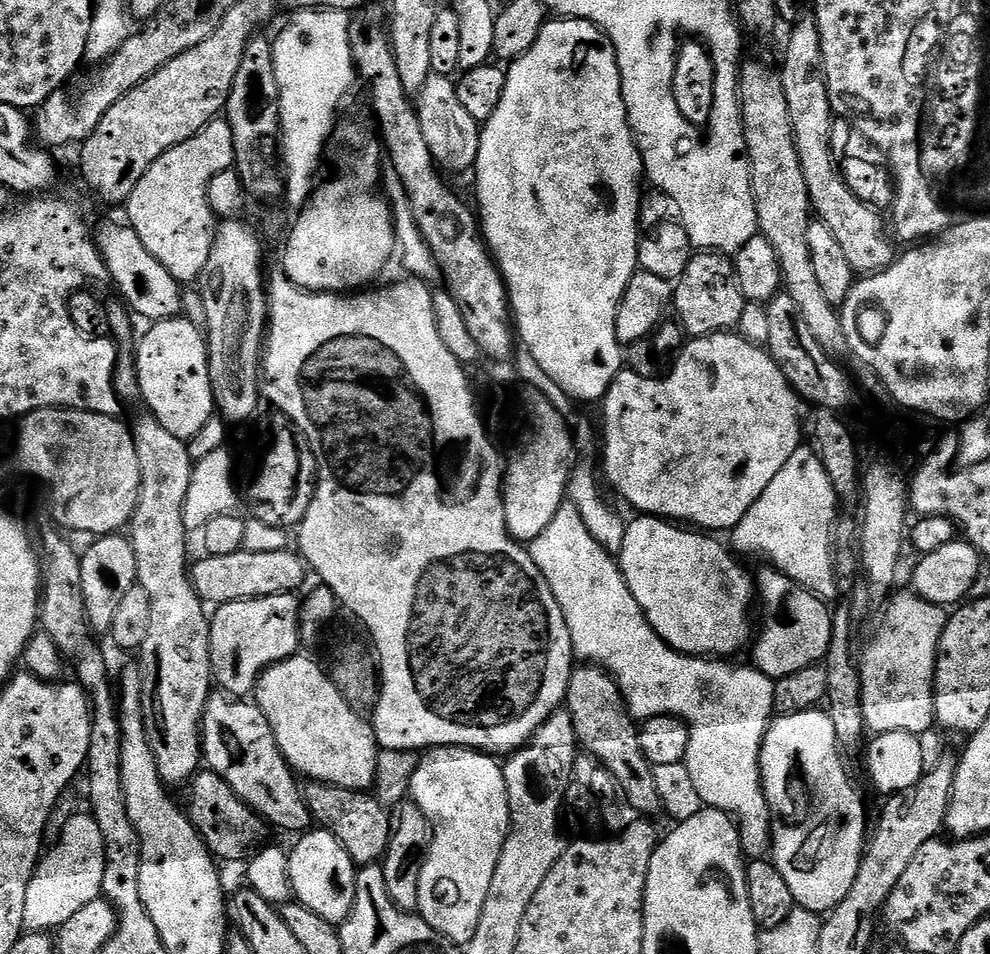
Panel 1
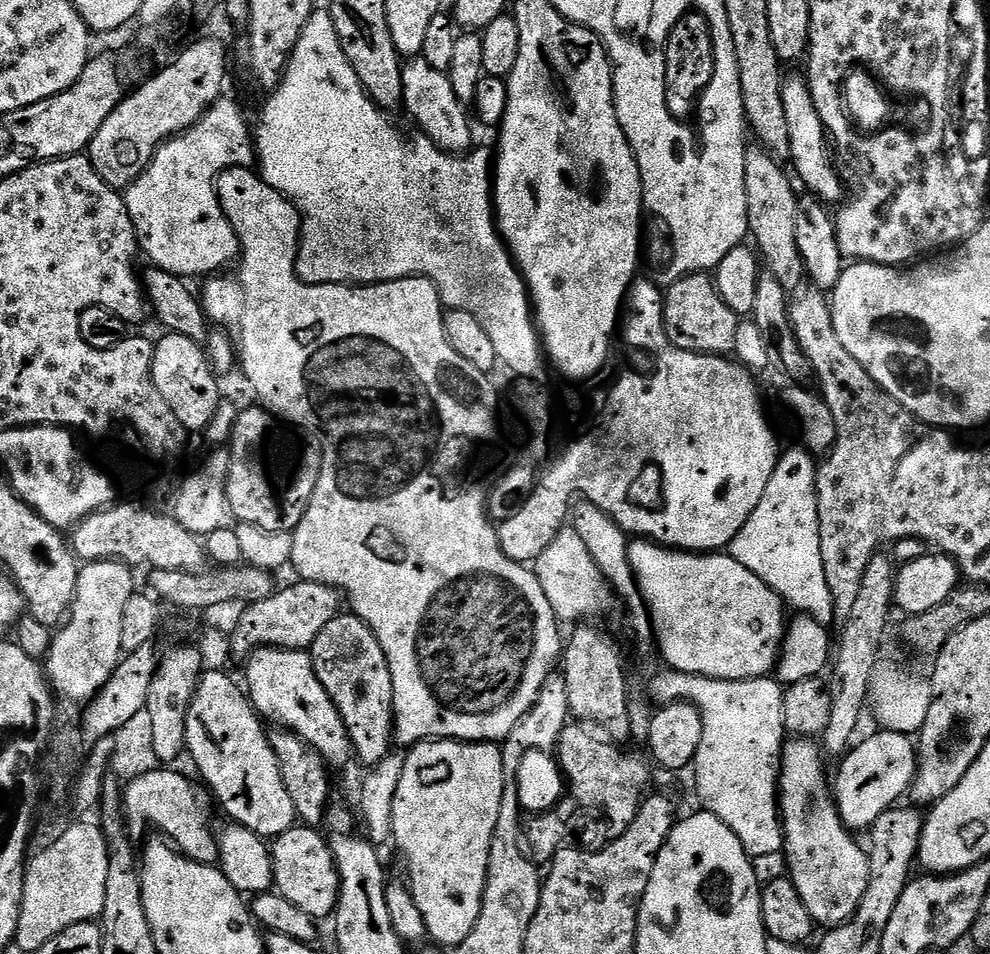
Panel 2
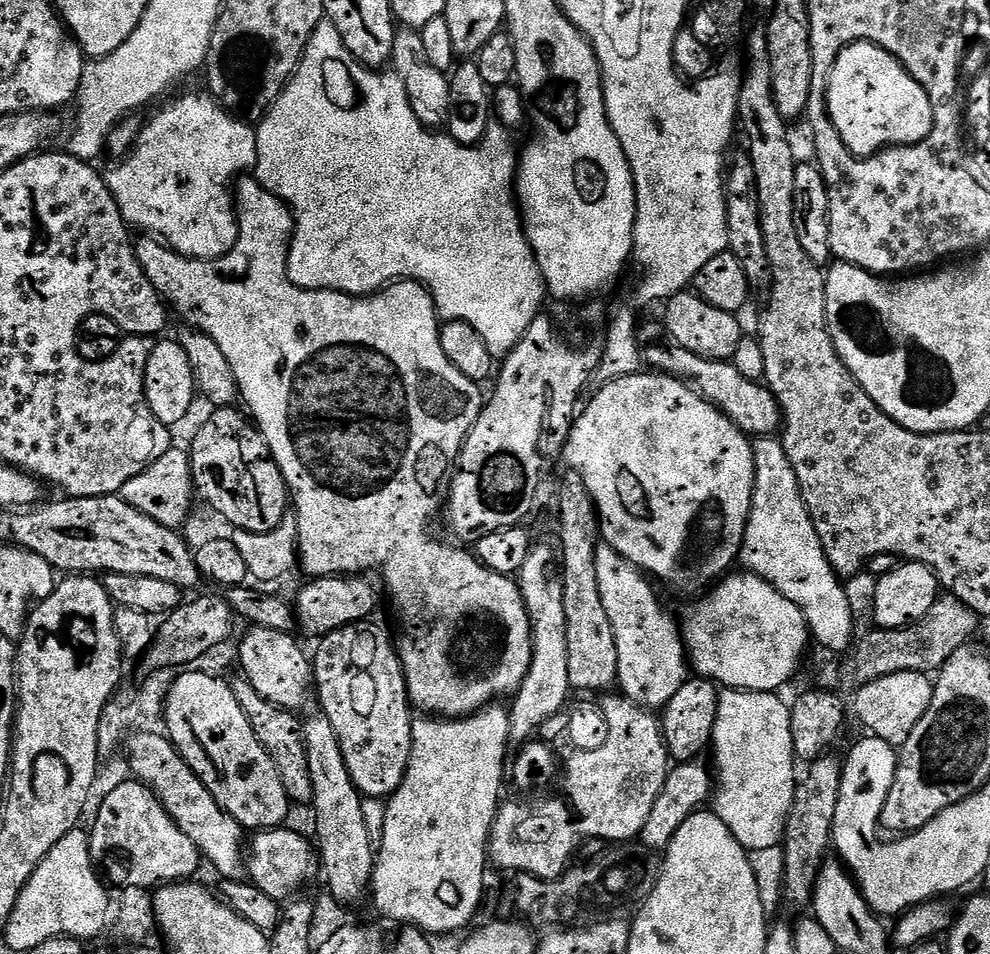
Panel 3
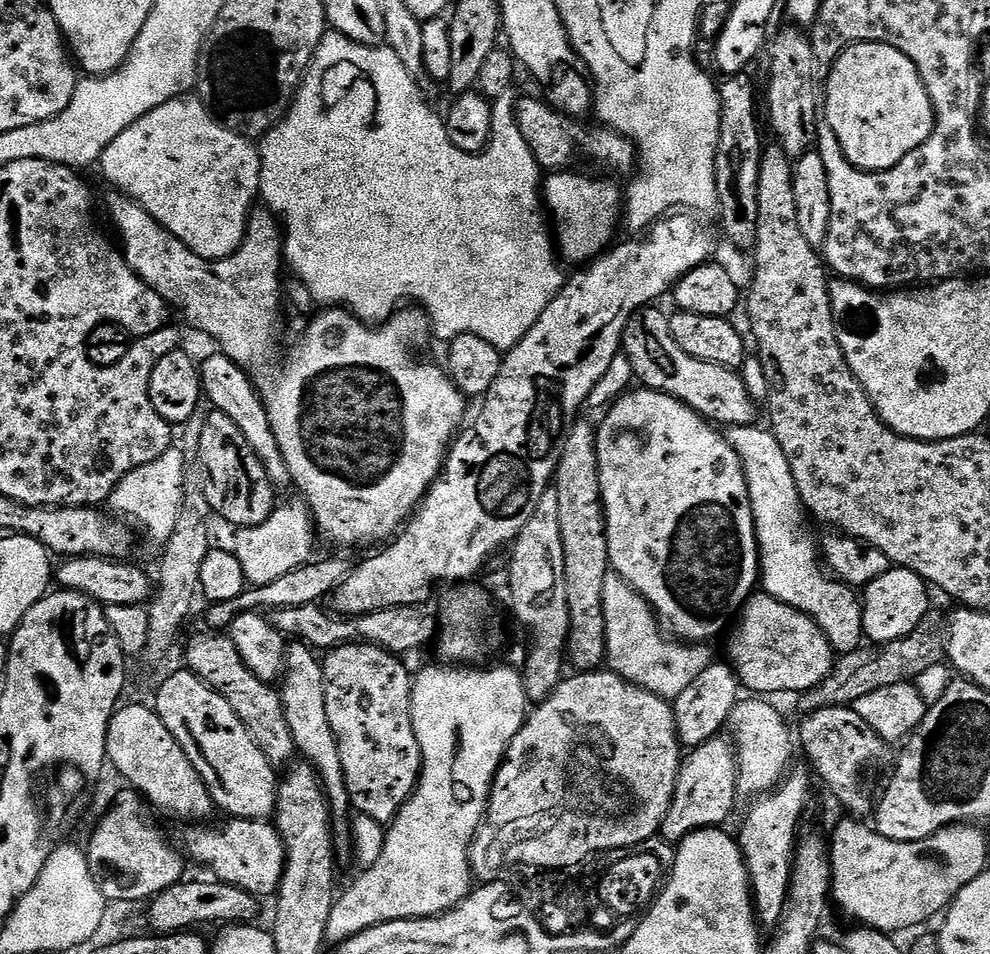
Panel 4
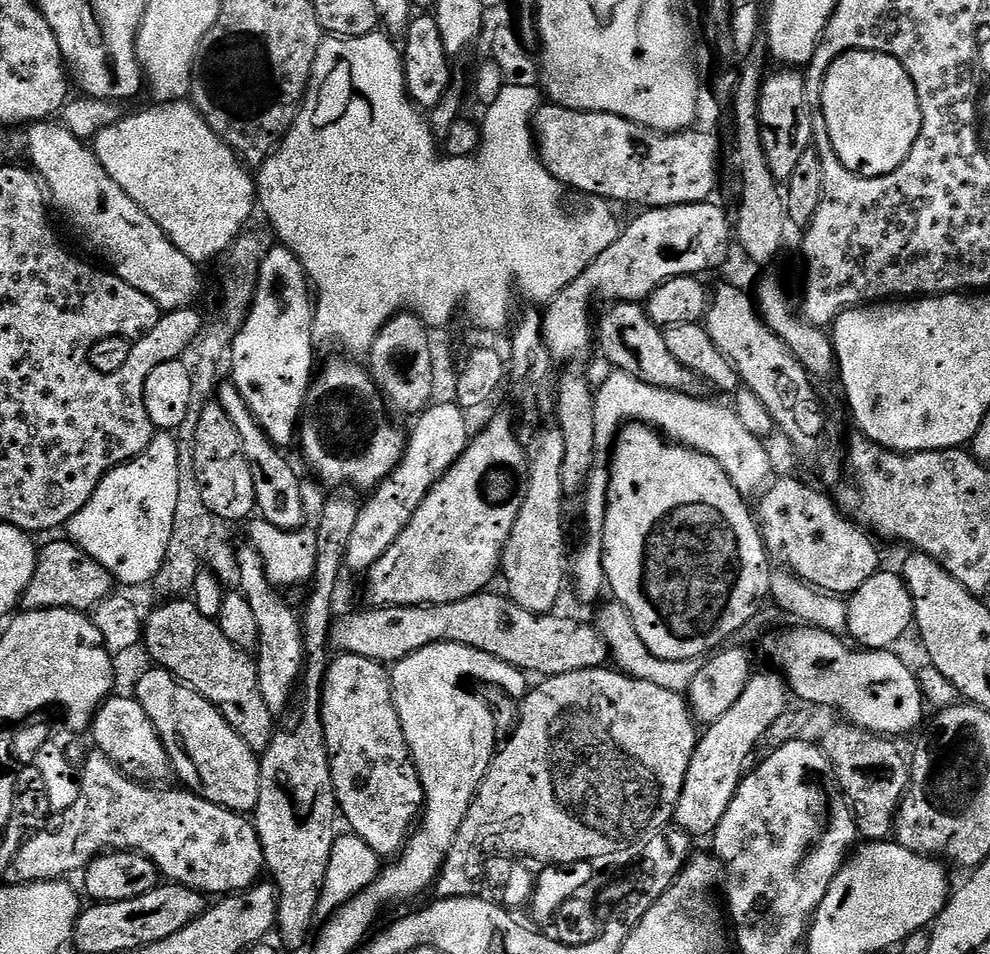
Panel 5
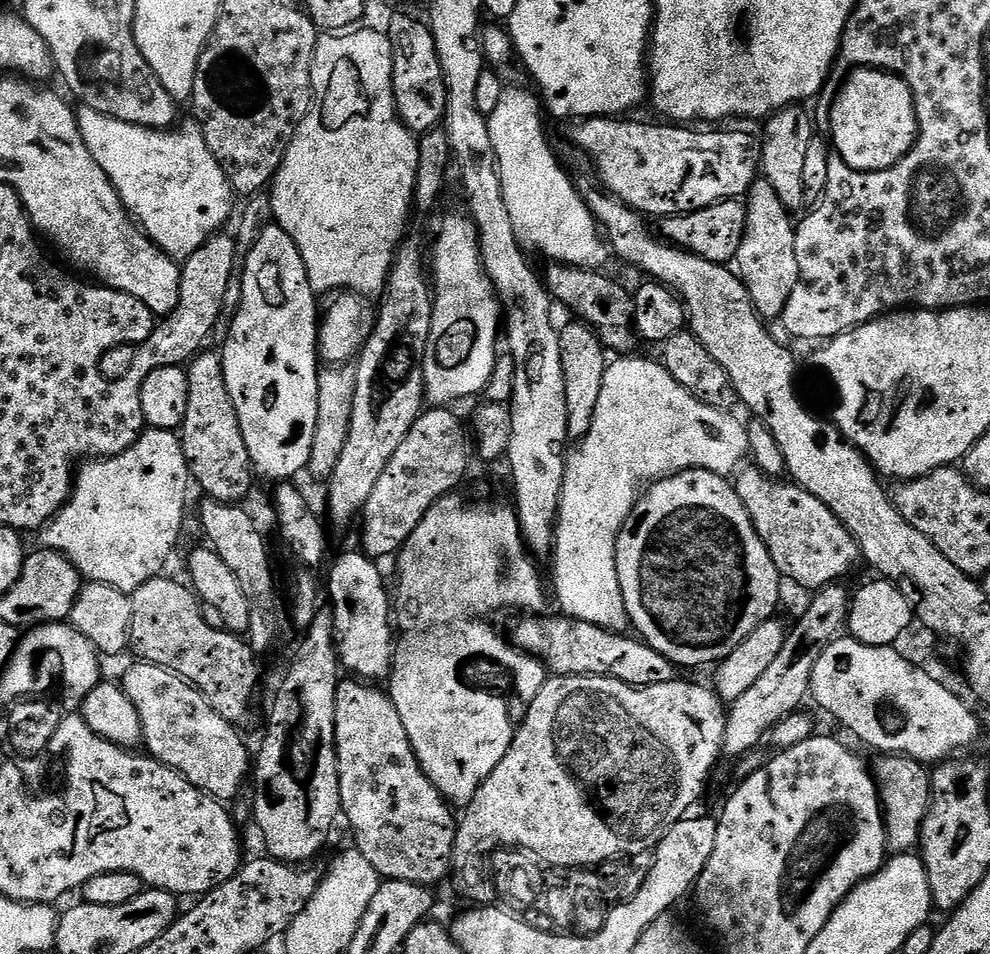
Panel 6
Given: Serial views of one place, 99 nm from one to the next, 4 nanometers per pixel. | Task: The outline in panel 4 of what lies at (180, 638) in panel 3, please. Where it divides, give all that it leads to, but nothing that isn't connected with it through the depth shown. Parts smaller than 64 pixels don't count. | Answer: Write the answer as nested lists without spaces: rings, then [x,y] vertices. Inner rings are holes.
[[[330,558],[320,562],[309,562],[297,569],[288,572],[288,574],[276,578],[274,582],[259,587],[251,587],[247,589],[238,598],[229,600],[220,604],[212,604],[209,607],[207,624],[213,631],[227,631],[234,618],[242,612],[254,612],[268,608],[266,610],[275,610],[285,608],[286,606],[302,606],[319,603],[326,597],[331,595],[331,592],[337,588],[349,575],[352,569],[351,562],[349,563],[344,558]]]

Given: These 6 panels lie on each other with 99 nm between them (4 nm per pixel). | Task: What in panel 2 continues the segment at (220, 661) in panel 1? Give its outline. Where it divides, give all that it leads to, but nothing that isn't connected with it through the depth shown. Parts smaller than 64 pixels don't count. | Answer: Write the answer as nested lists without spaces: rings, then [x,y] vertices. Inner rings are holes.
[[[309,580],[295,583],[281,592],[280,589],[273,591],[272,596],[262,602],[247,605],[231,636],[233,657],[247,658],[257,648],[283,648],[289,652],[311,649],[314,638],[322,634],[322,626],[326,626],[326,622],[341,611],[341,597],[335,588],[327,588],[325,584],[315,584]]]

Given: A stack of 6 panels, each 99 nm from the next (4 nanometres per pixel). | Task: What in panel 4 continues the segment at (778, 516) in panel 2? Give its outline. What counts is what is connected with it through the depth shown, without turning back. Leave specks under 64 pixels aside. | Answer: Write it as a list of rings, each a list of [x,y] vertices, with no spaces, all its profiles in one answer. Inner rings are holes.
[[[796,502],[786,505],[785,508],[757,503],[752,513],[756,527],[756,545],[760,547],[763,591],[784,604],[789,604],[791,608],[805,612],[832,643],[833,653],[843,654],[861,647],[866,640],[861,597],[822,567],[818,559],[817,541],[811,540],[804,529],[805,509]]]

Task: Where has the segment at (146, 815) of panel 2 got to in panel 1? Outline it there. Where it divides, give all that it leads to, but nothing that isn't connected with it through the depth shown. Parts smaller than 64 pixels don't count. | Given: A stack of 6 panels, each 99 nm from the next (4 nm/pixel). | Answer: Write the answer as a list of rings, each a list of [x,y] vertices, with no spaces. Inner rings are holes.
[[[211,770],[197,772],[187,785],[186,791],[188,791],[186,815],[217,861],[240,859],[243,861],[261,843],[259,840],[264,836],[265,821],[261,820],[259,814],[249,804],[242,803],[238,794],[230,790],[230,786],[218,773]]]

